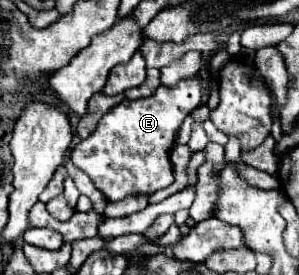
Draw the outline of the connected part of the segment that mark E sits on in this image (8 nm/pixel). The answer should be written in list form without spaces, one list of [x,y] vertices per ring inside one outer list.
[[[200,77],[182,79],[174,87],[160,85],[148,99],[124,99],[118,103],[94,129],[94,133],[82,139],[70,153],[70,161],[82,169],[96,189],[108,201],[120,201],[128,195],[152,195],[174,183],[170,151],[176,141],[176,133],[184,117],[200,105],[202,81]]]

